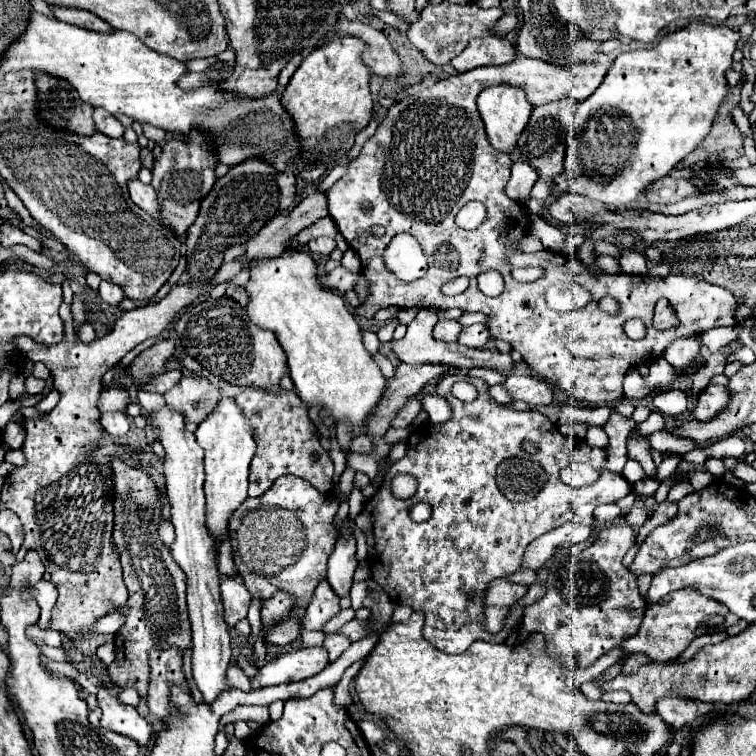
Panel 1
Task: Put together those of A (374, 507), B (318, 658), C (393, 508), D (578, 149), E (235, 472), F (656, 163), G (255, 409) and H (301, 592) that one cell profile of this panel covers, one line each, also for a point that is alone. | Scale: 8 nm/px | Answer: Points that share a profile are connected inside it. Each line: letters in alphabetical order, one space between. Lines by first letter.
A C
B
D F
E
G
H

